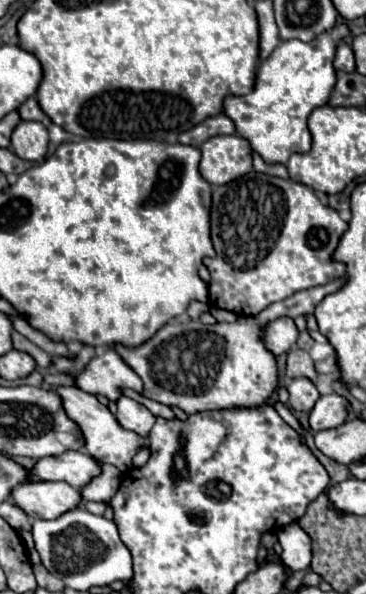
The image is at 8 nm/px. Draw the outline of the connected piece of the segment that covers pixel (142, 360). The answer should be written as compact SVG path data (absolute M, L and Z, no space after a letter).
M345 277L331 283L299 291L283 301L263 309L255 317L239 317L235 323L203 325L199 321L175 319L161 327L151 339L139 347L115 343L113 349L131 365L145 383L145 397L163 405L175 405L185 413L199 409L229 409L235 405L263 405L277 387L277 363L261 341L261 325L289 315L307 315L331 293L345 285Z

